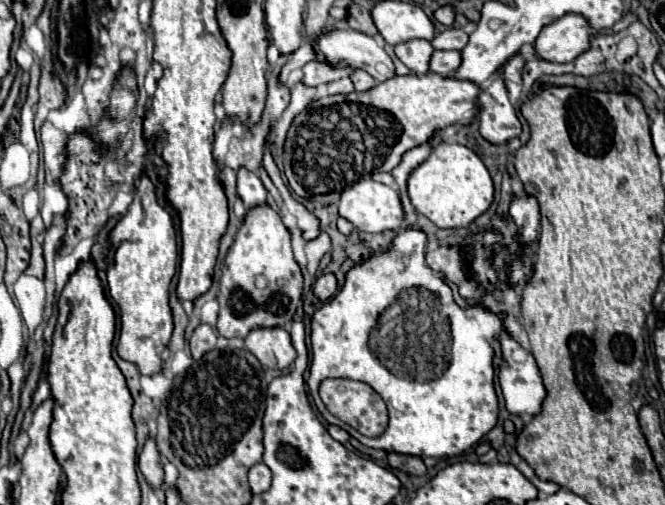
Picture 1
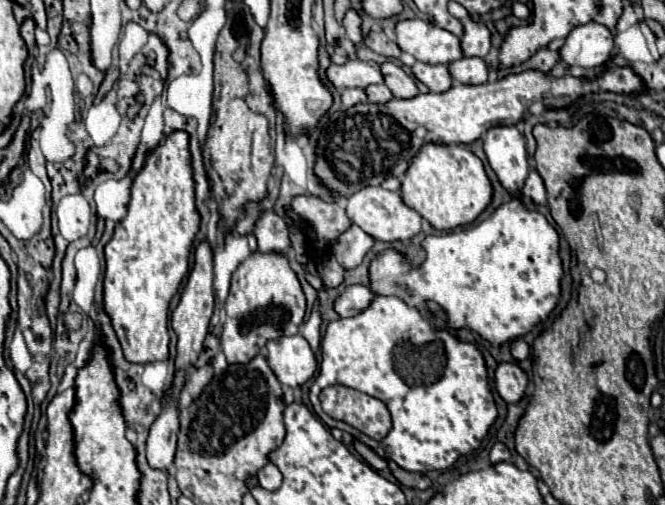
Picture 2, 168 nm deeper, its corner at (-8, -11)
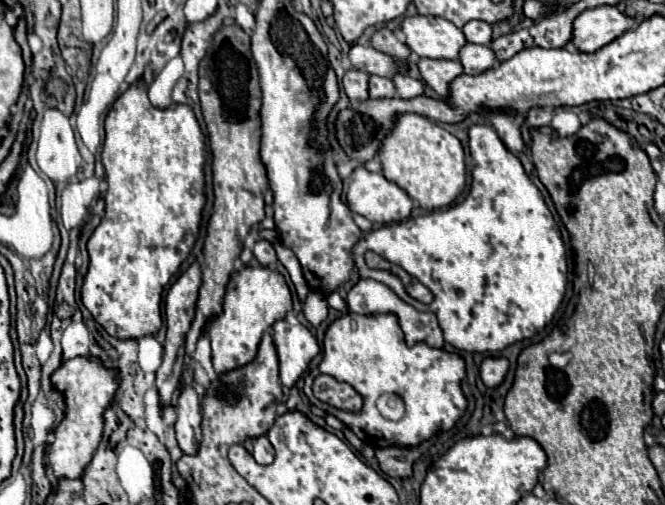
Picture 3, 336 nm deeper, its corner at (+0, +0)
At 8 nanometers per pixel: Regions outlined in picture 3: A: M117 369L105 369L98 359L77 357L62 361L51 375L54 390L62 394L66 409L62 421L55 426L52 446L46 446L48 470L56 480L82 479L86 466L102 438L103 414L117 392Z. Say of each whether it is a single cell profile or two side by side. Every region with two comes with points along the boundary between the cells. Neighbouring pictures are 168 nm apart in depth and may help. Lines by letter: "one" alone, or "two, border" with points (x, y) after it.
A: one

